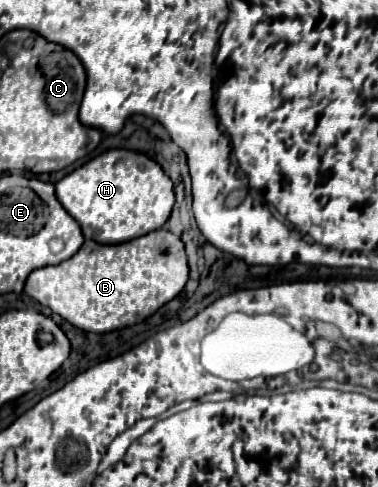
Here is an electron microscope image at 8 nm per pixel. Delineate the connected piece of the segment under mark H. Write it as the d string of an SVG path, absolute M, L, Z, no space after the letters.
M109 149L65 175L55 185L55 195L81 225L85 239L97 243L125 243L157 231L169 219L175 203L173 183L161 165L127 149Z

